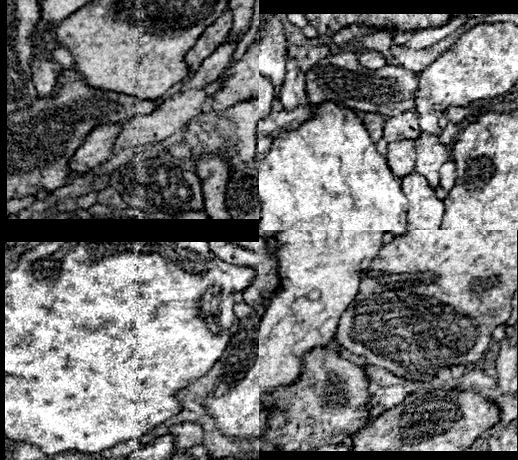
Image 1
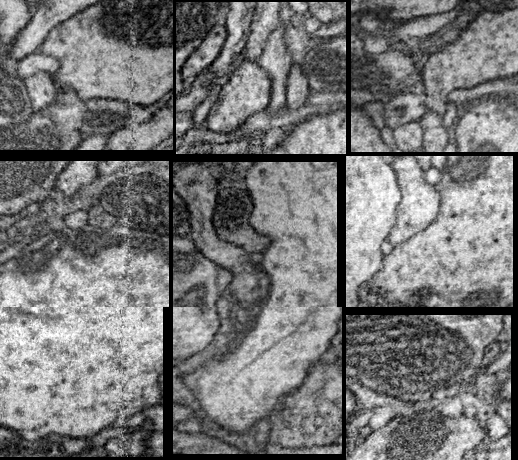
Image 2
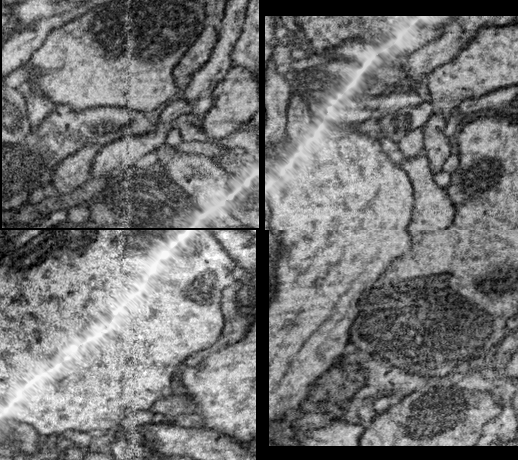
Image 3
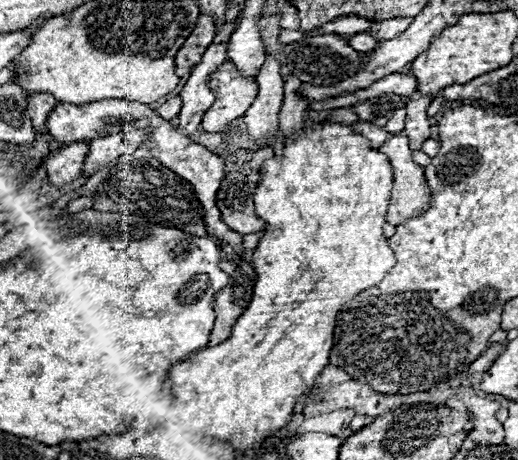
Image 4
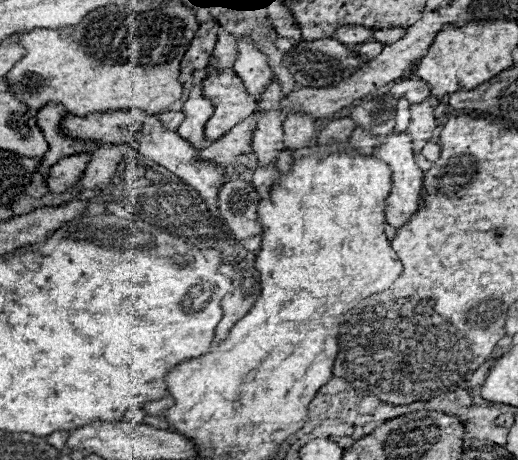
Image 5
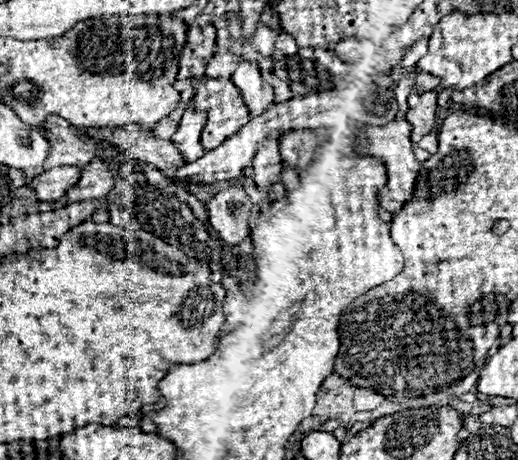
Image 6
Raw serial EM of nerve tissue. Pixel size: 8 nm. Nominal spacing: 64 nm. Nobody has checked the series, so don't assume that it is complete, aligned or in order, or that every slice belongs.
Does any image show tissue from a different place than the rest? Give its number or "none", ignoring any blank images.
none

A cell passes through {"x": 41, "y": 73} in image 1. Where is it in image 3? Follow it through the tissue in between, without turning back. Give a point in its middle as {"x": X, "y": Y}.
{"x": 40, "y": 108}

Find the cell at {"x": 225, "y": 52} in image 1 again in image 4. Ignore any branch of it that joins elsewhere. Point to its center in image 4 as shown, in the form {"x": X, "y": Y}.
{"x": 170, "y": 110}

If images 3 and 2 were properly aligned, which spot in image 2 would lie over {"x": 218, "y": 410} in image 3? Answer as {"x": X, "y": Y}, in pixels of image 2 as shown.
{"x": 212, "y": 411}

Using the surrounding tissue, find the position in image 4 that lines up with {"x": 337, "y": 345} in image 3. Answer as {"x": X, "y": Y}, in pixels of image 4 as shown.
{"x": 317, "y": 360}

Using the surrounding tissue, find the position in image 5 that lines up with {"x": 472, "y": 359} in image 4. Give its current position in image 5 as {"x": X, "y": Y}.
{"x": 477, "y": 365}

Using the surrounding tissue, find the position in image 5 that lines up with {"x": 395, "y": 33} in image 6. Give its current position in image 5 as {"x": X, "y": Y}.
{"x": 396, "y": 42}

